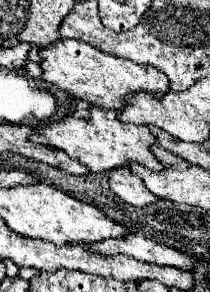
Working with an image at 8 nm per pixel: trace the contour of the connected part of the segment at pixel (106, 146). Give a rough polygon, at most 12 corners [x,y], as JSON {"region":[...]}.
{"region":[[70,100],[62,120],[38,124],[34,140],[64,150],[90,172],[140,162],[146,126],[116,110]]}

